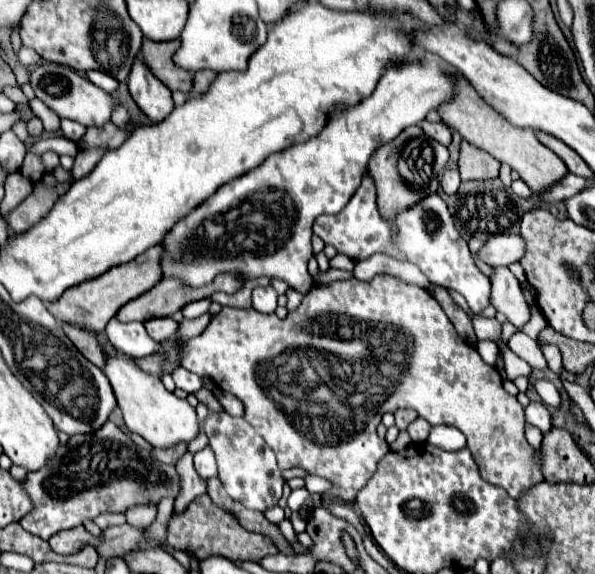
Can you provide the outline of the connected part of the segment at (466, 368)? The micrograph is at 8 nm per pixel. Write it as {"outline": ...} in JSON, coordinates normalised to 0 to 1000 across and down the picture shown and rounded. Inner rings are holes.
{"outline":[[[634,479],[624,490],[583,486],[560,490],[553,497],[529,497],[509,517],[506,531],[479,556],[469,556],[462,545],[449,549],[429,538],[375,535],[338,584],[318,591],[308,608],[304,636],[338,657],[355,657],[368,678],[385,681],[408,699],[408,730],[429,744],[459,782],[472,821],[513,814],[523,828],[556,834],[563,841],[556,855],[560,873],[593,876],[600,855],[620,838],[620,828],[627,828],[637,800],[654,786],[652,772],[635,756],[624,754],[630,754],[640,737],[640,723],[664,716],[667,709],[697,713],[704,726],[718,730],[724,740],[745,737],[778,751],[785,761],[785,782],[805,810],[808,831],[835,848],[845,848],[862,869],[869,869],[876,855],[913,838],[909,814],[896,814],[896,786],[889,786],[889,772],[882,768],[879,709],[869,692],[845,678],[835,643],[818,636],[802,608],[768,584],[761,563],[755,563],[755,552],[728,514],[657,479]],[[600,688],[603,726],[590,706],[590,695]]]}

